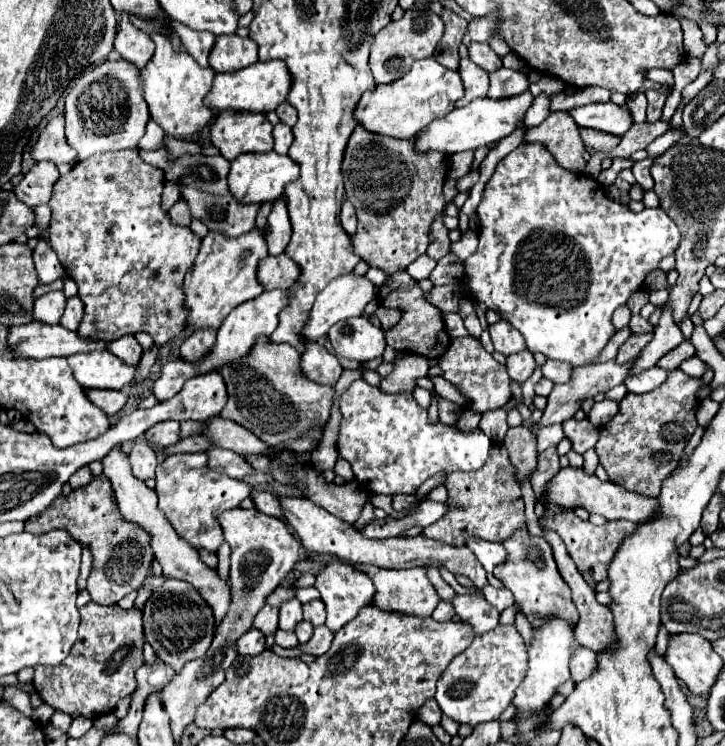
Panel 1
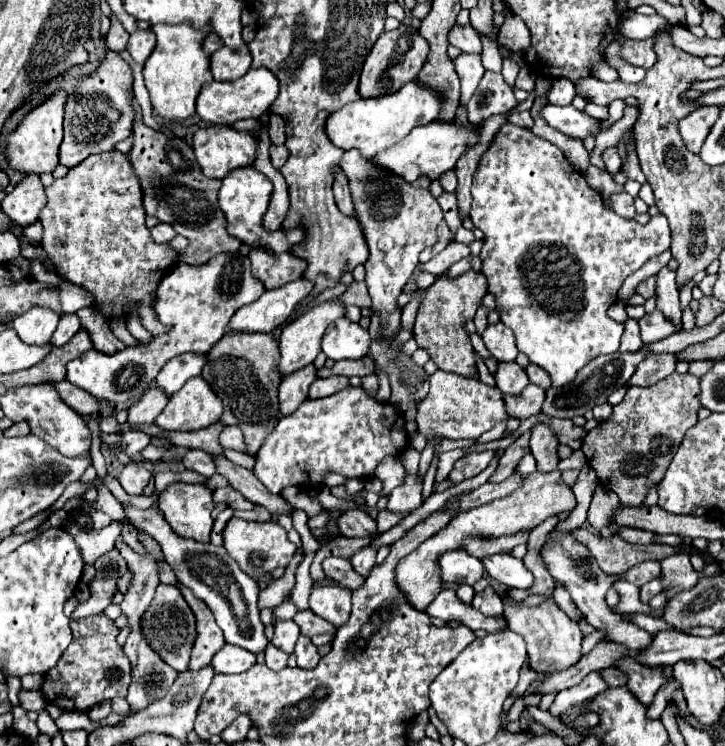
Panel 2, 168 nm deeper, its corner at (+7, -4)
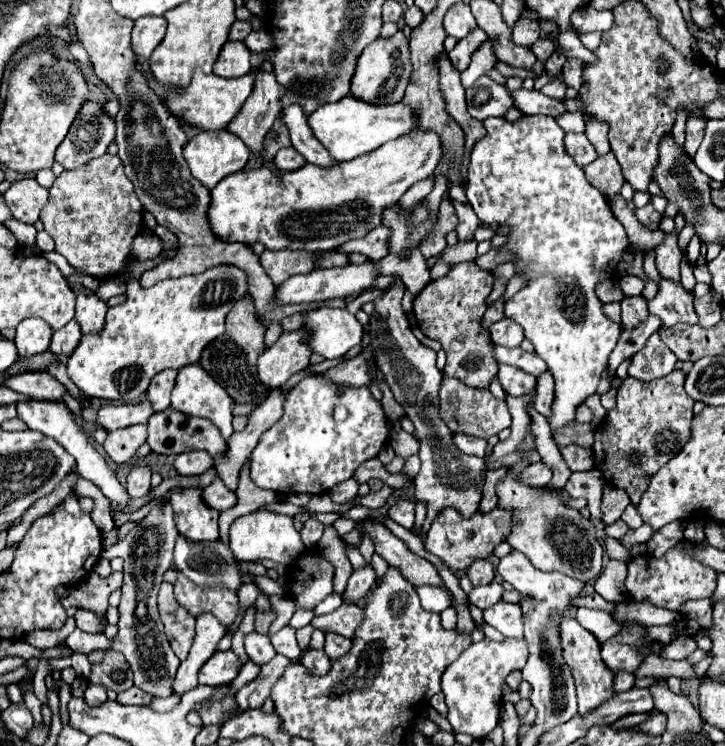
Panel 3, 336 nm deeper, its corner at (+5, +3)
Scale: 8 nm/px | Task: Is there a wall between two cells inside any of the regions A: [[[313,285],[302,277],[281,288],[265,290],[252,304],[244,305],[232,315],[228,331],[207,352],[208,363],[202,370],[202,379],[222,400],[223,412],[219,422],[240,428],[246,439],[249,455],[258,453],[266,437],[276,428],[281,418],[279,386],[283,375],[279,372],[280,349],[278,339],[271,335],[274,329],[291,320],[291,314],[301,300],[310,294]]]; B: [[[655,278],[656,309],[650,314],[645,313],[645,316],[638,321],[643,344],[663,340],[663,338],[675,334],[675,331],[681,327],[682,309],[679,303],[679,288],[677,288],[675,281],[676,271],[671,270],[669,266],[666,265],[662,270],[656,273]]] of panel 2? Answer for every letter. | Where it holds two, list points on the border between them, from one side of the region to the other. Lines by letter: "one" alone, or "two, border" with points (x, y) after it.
A: two, border (228, 331), (249, 332), (270, 333)
B: two, border (656, 309), (666, 319), (676, 329)

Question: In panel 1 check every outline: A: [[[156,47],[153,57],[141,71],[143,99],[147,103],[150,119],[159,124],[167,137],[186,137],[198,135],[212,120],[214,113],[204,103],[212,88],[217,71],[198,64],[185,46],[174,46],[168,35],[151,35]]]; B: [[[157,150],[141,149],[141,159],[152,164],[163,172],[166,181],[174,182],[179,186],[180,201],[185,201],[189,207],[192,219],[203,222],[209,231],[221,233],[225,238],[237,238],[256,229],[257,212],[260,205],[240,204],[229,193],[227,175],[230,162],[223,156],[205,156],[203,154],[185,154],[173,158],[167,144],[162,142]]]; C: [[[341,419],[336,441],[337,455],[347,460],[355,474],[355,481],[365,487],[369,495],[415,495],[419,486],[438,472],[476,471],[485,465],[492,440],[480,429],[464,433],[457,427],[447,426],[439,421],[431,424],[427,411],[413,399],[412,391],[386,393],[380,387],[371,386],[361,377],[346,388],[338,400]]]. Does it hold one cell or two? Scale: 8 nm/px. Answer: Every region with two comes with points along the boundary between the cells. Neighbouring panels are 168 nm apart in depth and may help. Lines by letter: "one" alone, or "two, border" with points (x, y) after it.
A: one
B: one
C: one

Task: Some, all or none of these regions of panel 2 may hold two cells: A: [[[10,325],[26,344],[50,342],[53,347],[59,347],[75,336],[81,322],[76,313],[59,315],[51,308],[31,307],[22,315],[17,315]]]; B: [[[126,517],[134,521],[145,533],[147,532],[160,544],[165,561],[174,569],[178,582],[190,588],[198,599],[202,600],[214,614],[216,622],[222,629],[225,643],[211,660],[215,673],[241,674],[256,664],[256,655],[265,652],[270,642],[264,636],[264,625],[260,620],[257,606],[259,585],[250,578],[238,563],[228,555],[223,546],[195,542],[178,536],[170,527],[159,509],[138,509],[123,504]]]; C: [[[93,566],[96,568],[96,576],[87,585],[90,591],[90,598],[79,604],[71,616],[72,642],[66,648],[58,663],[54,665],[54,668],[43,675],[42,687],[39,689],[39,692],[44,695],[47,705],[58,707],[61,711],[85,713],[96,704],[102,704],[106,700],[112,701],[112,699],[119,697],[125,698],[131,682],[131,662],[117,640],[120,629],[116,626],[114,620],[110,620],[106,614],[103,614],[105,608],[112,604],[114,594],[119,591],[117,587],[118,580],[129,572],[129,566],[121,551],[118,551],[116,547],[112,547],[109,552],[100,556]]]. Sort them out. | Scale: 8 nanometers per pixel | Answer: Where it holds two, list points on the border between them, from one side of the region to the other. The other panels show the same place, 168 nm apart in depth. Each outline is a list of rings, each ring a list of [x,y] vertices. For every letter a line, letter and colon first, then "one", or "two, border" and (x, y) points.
A: two, border (60, 315), (57, 325), (51, 334), (50, 341)
B: two, border (225, 643), (228, 642), (234, 646), (243, 647), (255, 655)
C: two, border (102, 613), (86, 615), (71, 619)

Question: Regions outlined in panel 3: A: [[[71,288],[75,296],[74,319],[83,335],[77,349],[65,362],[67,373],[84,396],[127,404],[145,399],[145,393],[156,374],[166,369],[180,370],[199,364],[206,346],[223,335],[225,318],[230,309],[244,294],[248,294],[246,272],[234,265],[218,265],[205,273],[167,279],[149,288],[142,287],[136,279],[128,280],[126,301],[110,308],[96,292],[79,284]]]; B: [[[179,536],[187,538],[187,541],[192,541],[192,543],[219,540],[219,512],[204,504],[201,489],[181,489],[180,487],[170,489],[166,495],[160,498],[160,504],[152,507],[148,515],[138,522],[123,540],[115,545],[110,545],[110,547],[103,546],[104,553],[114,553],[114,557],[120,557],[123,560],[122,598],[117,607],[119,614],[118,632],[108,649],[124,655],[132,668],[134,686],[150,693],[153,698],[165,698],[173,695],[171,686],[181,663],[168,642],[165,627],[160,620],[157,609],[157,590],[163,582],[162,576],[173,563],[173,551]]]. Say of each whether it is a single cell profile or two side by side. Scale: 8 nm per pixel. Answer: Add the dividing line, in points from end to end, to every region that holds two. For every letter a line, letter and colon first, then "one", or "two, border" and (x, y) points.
A: two, border (109, 308), (105, 312), (103, 326), (100, 330), (83, 334)
B: two, border (182, 489), (175, 491), (169, 497), (169, 503), (174, 513), (174, 522), (179, 535)

